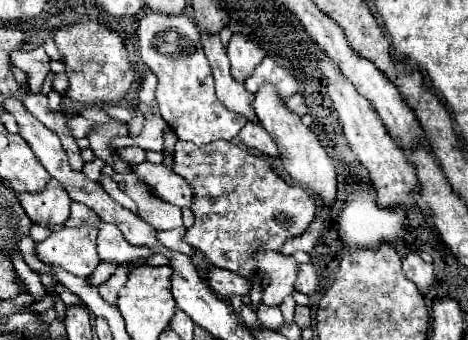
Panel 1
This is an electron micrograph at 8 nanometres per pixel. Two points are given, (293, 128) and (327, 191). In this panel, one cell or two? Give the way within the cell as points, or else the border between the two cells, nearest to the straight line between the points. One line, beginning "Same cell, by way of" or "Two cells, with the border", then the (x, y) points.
Same cell, by way of (304, 164)

